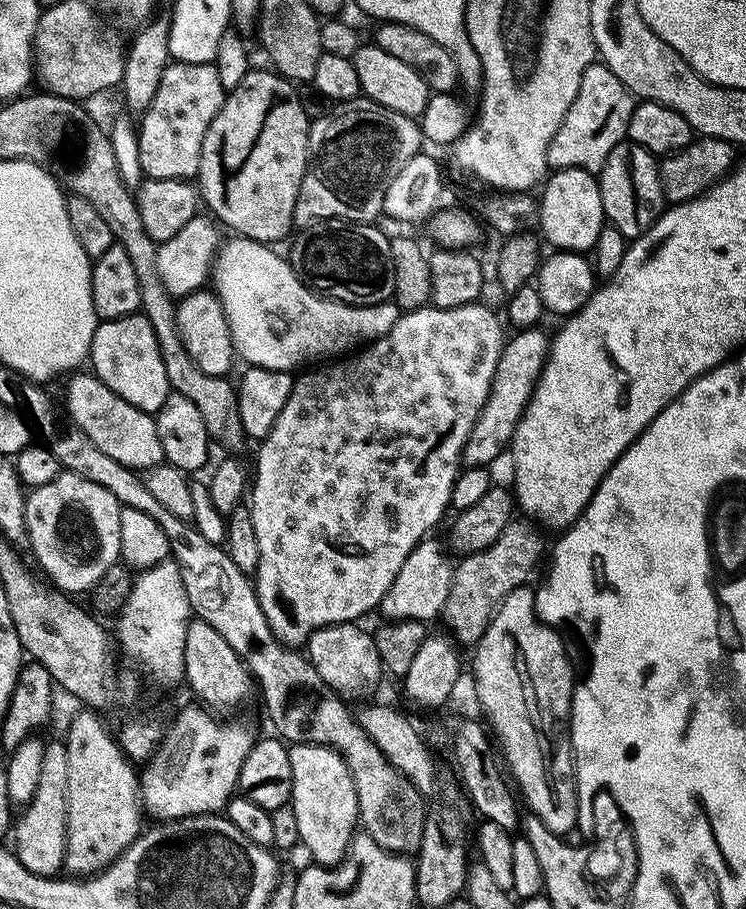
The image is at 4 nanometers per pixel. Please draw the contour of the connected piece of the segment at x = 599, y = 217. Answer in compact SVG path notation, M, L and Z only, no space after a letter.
M561 168L543 185L542 199L539 201L540 217L539 227L544 227L543 239L548 239L553 249L562 252L591 253L591 248L600 240L600 235L606 229L604 207L602 206L602 190L599 179L593 173L577 168Z

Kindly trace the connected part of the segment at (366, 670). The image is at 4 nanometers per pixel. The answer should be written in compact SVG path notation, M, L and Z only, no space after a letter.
M359 623L335 624L333 628L323 628L314 633L306 645L306 655L318 674L328 684L333 693L341 697L360 696L368 692L383 676L386 676L384 663L380 660L376 637L370 631L360 628Z

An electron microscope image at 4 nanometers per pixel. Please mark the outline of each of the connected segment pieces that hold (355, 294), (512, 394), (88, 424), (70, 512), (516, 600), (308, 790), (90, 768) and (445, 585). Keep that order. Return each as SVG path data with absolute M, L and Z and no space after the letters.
M326 220L323 222L315 223L312 227L303 229L291 241L292 244L292 256L290 255L290 263L292 269L294 269L300 276L301 280L308 285L313 292L319 294L326 300L333 300L340 304L348 304L350 307L354 308L368 308L376 307L379 304L389 303L396 295L396 279L394 278L394 258L392 257L392 240L390 236L387 236L384 232L379 232L379 227L370 225L370 224L358 224L352 223L348 220Z
M543 327L526 328L515 333L516 337L509 339L504 346L504 354L502 362L498 362L498 374L492 383L492 393L486 406L484 413L480 416L480 421L476 423L474 434L470 434L468 445L464 451L463 463L468 466L492 466L492 463L499 458L500 455L507 453L512 446L512 439L518 430L518 426L522 422L522 418L528 409L528 403L531 402L536 388L540 385L540 375L544 372L545 366L548 364L548 353L550 351L550 336L544 333Z
M84 374L73 375L69 379L73 380L68 384L68 412L72 415L71 423L82 429L86 434L86 438L90 438L90 442L94 442L94 446L98 446L98 450L102 450L102 454L107 454L110 458L114 458L114 462L118 462L136 473L147 474L153 468L163 465L165 459L162 450L162 438L158 438L155 415L130 406L130 402L126 402L121 396L114 394L114 390L106 387L96 375L80 375Z
M64 472L47 488L37 488L27 497L26 510L27 543L32 543L32 552L40 563L40 568L64 592L91 593L96 584L102 582L115 564L121 563L122 557L122 508L118 498L110 490L102 490L86 478L78 478L73 472Z
M528 586L519 588L505 598L504 605L496 611L486 634L475 645L476 696L480 699L485 718L492 723L490 728L495 739L500 739L504 760L516 779L515 787L518 792L520 787L525 802L532 807L529 808L531 815L537 816L554 834L567 837L580 823L580 799L576 796L576 757L572 754L574 664L565 637L557 629L548 627L536 613L536 592L530 589Z
M297 744L291 749L292 769L294 770L294 790L291 806L298 818L298 831L302 848L313 856L315 863L322 868L335 868L348 856L353 840L358 835L360 824L360 807L358 806L358 790L354 786L354 778L350 766L343 756L327 744Z
M84 710L84 713L72 724L72 733L66 739L68 761L70 762L70 782L68 783L68 845L64 855L64 868L73 877L91 878L109 868L134 841L140 839L140 816L142 801L140 798L140 776L135 772L133 761L126 755L125 749L116 745L116 740L104 729L99 715Z
M425 538L406 558L406 566L398 570L398 578L394 578L394 586L382 598L378 612L388 622L413 620L419 624L431 625L431 620L439 621L446 610L446 602L450 602L450 590L454 586L457 565L448 561L450 552L443 543Z

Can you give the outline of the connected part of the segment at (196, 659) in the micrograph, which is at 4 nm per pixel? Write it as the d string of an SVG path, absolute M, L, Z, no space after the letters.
M193 619L188 625L186 634L185 652L185 674L186 684L196 691L196 696L201 705L209 709L216 708L236 708L243 700L248 700L252 696L252 686L254 690L254 676L248 671L247 665L240 656L210 626L205 620Z

